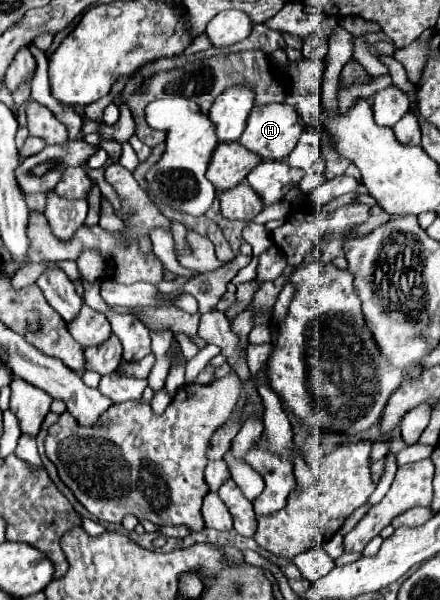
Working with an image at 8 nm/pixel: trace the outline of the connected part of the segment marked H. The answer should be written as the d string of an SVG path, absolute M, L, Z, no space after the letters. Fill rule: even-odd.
M286 103L262 105L262 107L254 107L250 111L246 129L240 137L240 145L244 145L252 153L258 153L266 161L284 161L296 147L300 133L302 133L302 123L300 123L298 113L294 111L294 107L290 107Z

